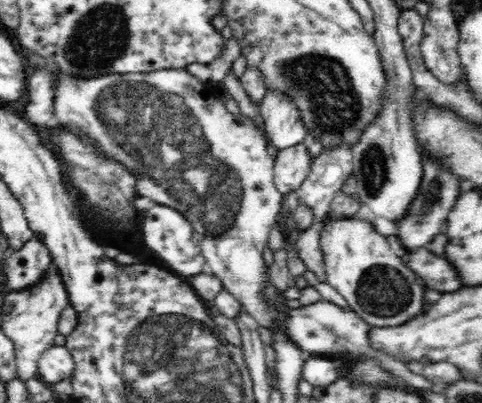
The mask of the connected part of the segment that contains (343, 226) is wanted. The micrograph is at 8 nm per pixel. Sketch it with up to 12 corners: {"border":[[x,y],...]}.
{"border":[[360,218],[316,227],[327,283],[369,326],[422,314],[400,242]]}

